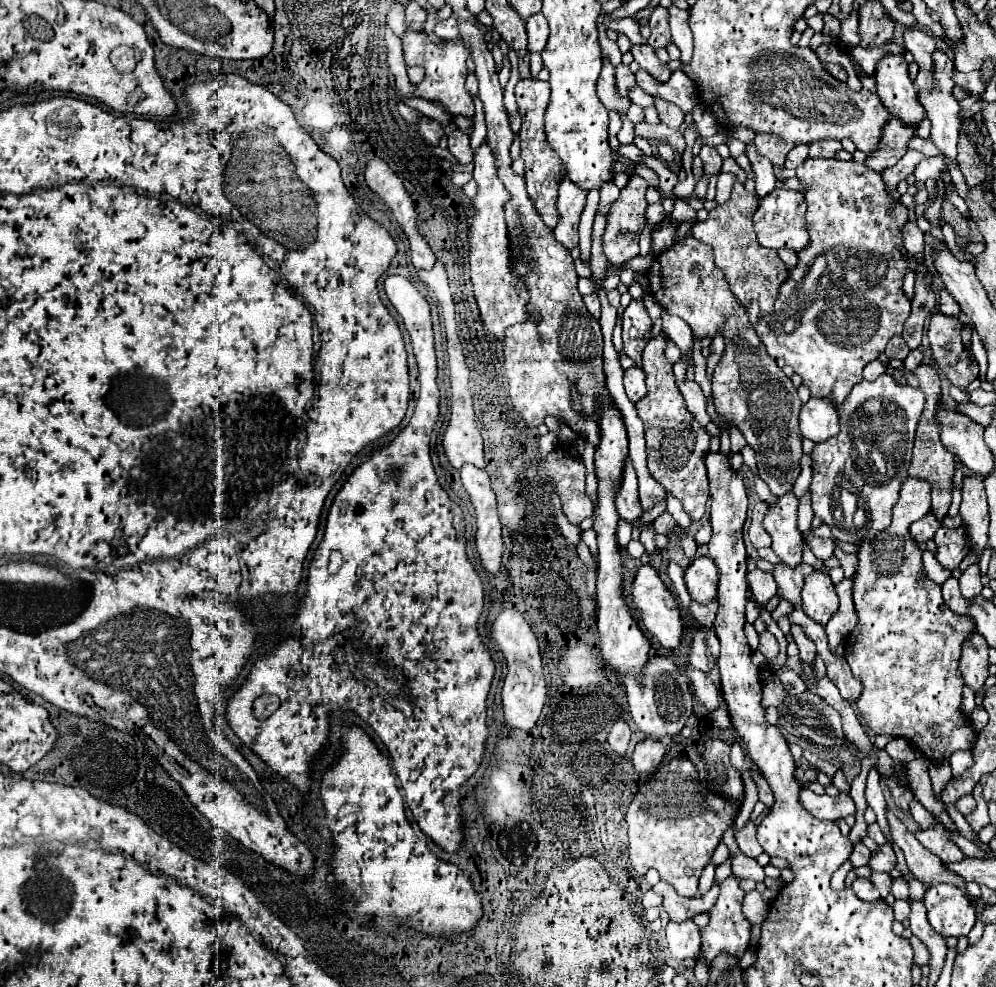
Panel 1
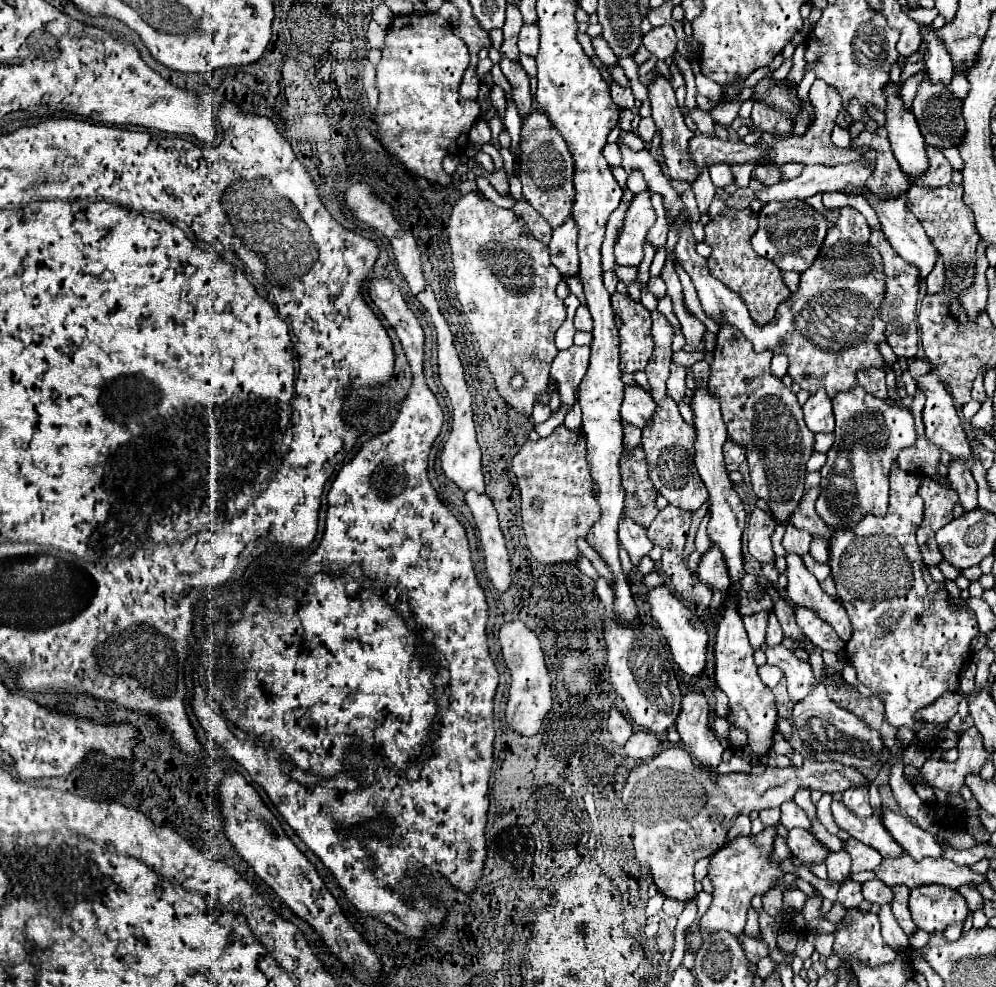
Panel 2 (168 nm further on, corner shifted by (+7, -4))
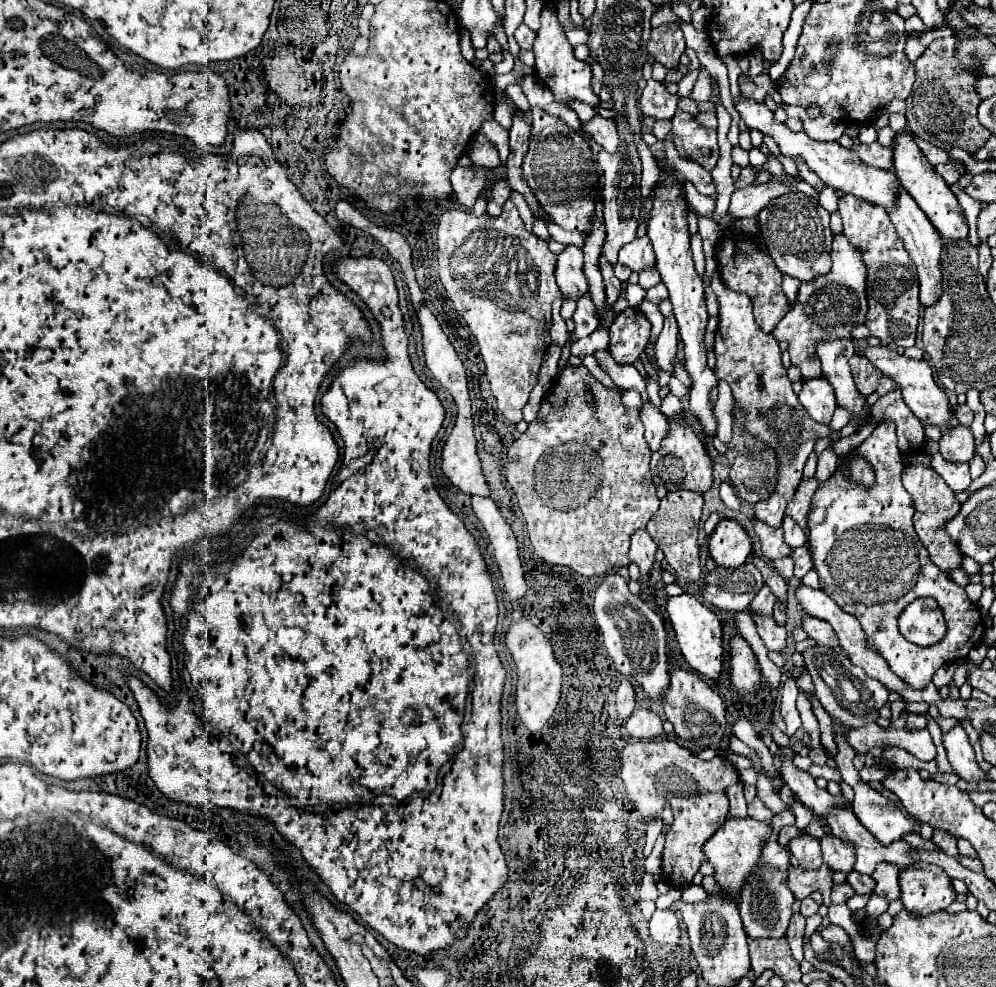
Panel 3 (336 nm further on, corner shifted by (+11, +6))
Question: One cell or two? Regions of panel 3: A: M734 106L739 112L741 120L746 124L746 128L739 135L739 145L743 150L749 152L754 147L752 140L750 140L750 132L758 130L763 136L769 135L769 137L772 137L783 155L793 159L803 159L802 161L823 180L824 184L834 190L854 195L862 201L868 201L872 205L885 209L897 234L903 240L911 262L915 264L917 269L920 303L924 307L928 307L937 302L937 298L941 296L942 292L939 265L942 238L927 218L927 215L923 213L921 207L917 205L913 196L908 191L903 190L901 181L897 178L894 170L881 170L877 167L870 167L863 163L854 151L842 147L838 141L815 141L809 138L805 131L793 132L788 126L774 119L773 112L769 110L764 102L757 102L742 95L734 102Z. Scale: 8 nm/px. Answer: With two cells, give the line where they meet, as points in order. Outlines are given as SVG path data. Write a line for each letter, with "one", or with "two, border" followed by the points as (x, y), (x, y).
A: two, border (902, 190), (897, 194), (897, 207), (890, 215)

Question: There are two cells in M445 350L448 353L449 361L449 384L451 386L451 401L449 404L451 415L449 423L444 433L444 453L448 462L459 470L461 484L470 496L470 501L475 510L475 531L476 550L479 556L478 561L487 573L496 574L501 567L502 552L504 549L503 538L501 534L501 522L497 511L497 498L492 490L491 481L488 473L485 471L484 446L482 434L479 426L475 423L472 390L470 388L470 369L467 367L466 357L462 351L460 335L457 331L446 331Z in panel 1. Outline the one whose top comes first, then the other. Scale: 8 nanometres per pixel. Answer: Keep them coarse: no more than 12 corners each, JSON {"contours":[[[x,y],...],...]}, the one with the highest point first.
{"contours":[[[446,331],[451,415],[444,453],[460,470],[485,468],[470,369],[457,331]],[[465,463],[461,484],[475,510],[478,561],[501,567],[497,498],[485,468]]]}

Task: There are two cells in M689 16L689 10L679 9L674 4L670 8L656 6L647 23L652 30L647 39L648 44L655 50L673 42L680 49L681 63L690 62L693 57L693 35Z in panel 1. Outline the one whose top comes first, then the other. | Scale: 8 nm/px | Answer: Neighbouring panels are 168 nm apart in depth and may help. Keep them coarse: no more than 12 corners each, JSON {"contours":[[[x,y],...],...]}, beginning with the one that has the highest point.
{"contours":[[[668,8],[672,42],[681,63],[693,57],[689,10]],[[656,6],[647,39],[654,50],[672,42],[668,8]]]}

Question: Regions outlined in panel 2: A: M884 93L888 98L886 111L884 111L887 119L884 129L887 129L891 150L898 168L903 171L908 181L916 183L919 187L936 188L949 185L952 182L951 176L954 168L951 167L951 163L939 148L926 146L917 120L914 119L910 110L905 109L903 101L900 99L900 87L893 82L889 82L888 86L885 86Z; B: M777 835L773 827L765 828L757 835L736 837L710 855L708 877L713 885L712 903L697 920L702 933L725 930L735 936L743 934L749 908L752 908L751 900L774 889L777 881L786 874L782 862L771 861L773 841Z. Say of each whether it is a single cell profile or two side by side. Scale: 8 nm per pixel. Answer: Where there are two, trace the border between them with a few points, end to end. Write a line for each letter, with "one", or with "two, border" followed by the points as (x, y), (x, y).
A: two, border (927, 147), (929, 162), (927, 172), (915, 182)
B: one

